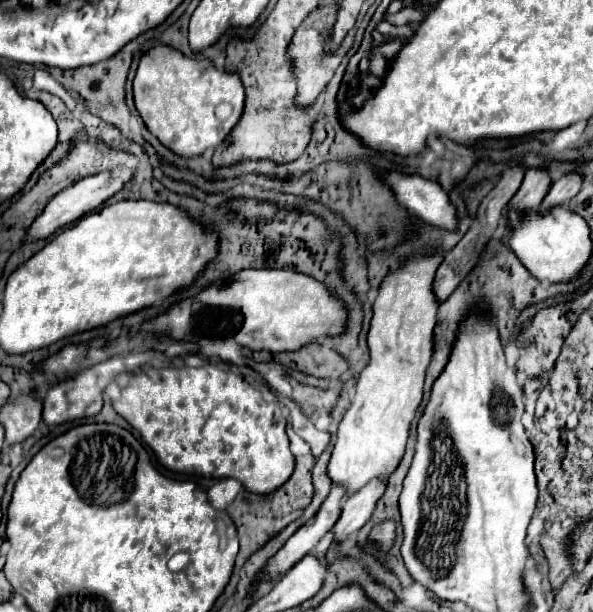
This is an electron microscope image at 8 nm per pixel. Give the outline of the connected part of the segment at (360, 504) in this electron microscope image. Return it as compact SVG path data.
M369 484L369 488L363 488L357 492L357 496L351 496L343 508L337 524L333 526L331 540L333 542L343 542L347 536L355 534L371 516L377 500L383 496L387 484Z

